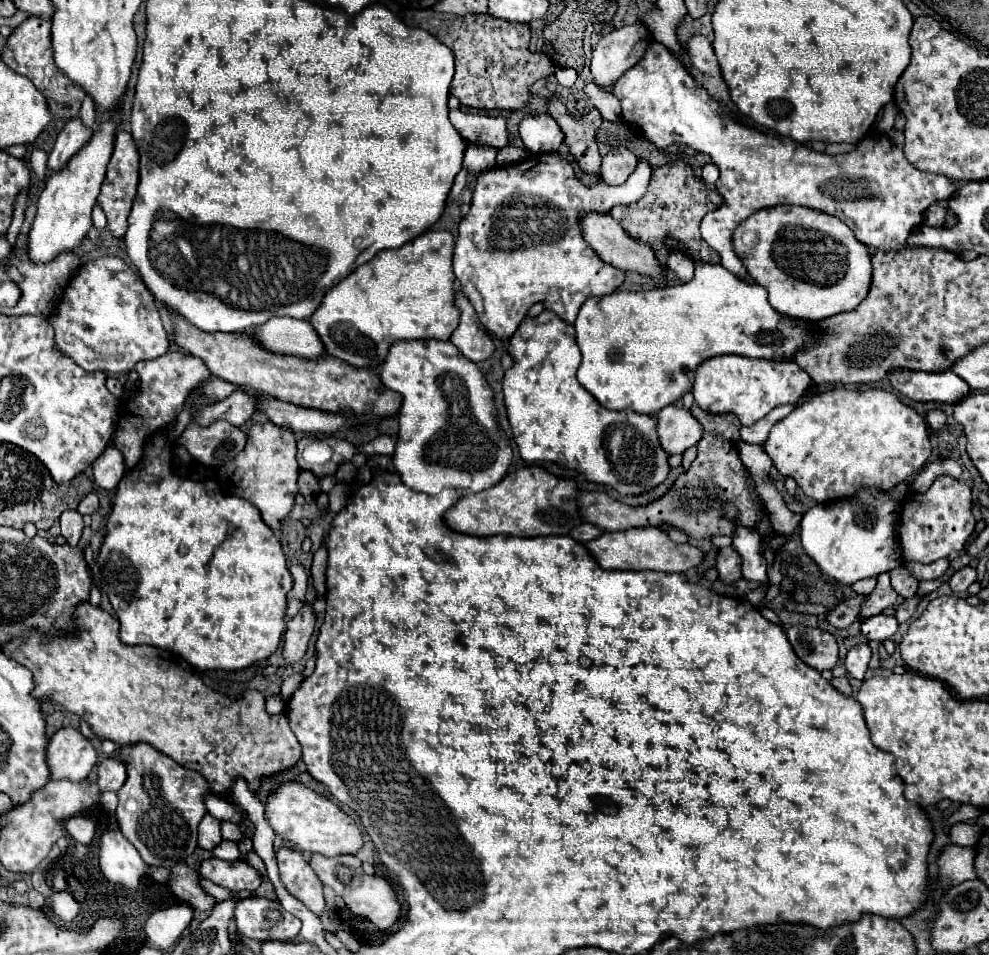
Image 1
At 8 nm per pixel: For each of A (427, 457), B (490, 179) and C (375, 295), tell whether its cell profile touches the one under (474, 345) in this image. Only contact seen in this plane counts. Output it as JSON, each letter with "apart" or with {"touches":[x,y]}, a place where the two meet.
{"A":{"touches":[460,353]},"B":{"touches":[475,312]},"C":{"touches":[456,310]}}

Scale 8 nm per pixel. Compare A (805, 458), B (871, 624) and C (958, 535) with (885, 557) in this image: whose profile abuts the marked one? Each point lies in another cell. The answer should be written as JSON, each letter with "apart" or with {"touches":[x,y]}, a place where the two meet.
{"A":{"touches":[852,497]},"B":"apart","C":{"touches":[897,532]}}

